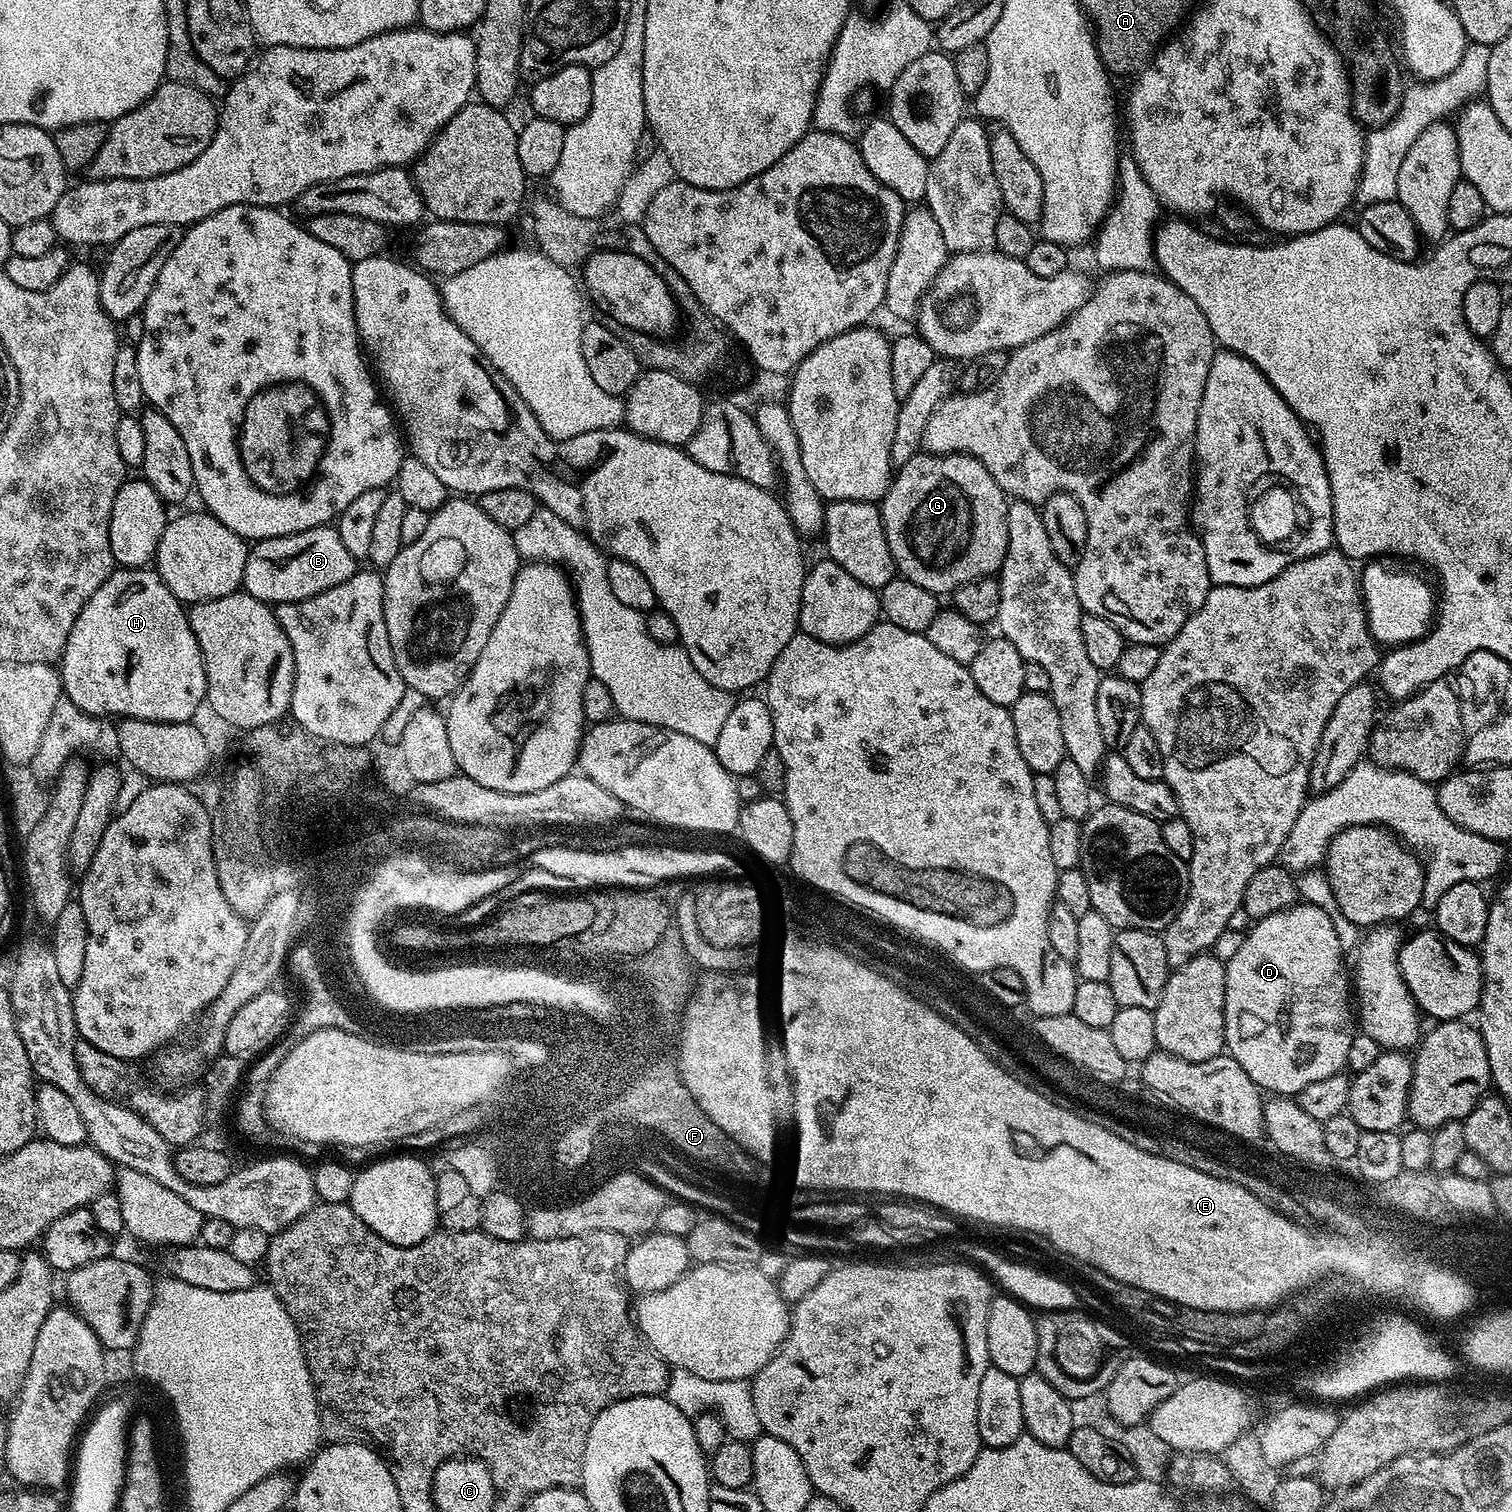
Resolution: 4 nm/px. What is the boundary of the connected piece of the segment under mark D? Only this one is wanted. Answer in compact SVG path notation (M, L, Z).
M1297 902L1292 907L1286 910L1278 910L1278 914L1270 914L1266 918L1255 921L1251 925L1252 929L1247 929L1244 935L1244 941L1242 946L1235 951L1234 957L1227 960L1224 969L1226 970L1226 1006L1224 1007L1224 1042L1226 1045L1227 1055L1232 1056L1238 1062L1238 1066L1242 1066L1242 1070L1246 1070L1246 1074L1250 1074L1250 1078L1256 1083L1258 1087L1265 1087L1268 1092L1275 1094L1277 1097L1295 1097L1296 1093L1304 1089L1305 1086L1310 1086L1310 1082L1318 1082L1322 1078L1330 1078L1330 1074L1338 1074L1344 1072L1348 1067L1346 1062L1346 1053L1350 1051L1350 1042L1356 1037L1358 1031L1357 1021L1354 1019L1354 1008L1350 1003L1350 972L1344 969L1344 958L1346 958L1346 952L1339 945L1337 931L1334 930L1333 915L1327 913L1326 910L1319 909L1318 906L1307 904L1305 902Z

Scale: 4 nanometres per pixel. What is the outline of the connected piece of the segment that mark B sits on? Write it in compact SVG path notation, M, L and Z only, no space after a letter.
M325 526L302 530L298 534L286 534L269 540L257 540L248 549L246 566L244 567L243 591L249 592L263 604L279 606L282 604L297 604L306 598L314 598L342 582L346 582L358 570L357 557L342 546L339 527Z

